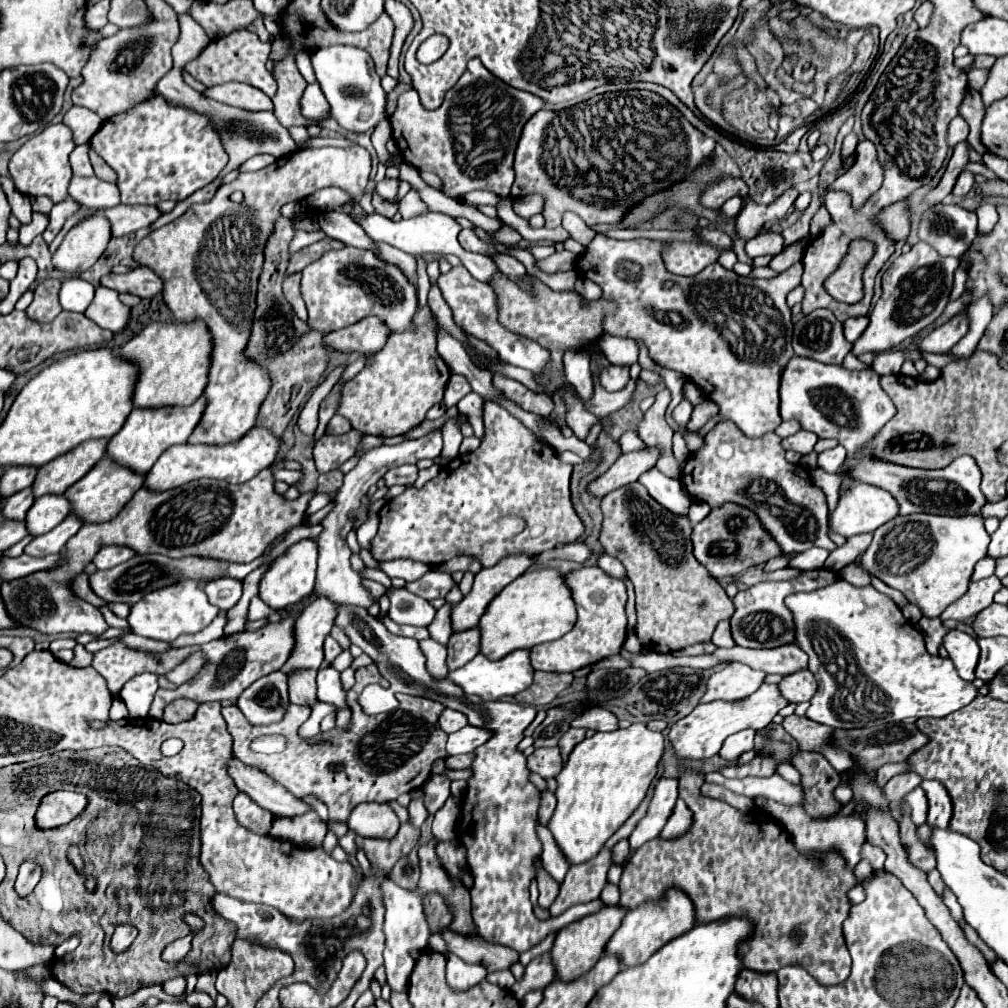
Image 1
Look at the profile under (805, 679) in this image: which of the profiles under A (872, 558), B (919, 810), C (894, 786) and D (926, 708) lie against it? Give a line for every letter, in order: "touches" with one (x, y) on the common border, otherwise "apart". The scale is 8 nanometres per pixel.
A: apart
B: apart
C: apart
D: touches (815, 680)

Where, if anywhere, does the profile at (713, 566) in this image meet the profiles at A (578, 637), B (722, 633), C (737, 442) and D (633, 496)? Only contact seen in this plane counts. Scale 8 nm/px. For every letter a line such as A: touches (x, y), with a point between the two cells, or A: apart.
A: apart
B: apart
C: touches (756, 517)
D: touches (698, 560)

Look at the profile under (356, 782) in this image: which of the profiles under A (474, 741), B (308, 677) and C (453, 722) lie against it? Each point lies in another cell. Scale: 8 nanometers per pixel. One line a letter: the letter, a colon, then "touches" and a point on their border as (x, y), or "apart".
A: touches (445, 746)
B: touches (301, 705)
C: touches (438, 722)

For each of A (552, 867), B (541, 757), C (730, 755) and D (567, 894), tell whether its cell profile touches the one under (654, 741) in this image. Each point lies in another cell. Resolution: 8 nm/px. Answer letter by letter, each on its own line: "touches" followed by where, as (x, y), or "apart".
A: touches (556, 846)
B: touches (559, 771)
C: apart
D: touches (588, 860)

